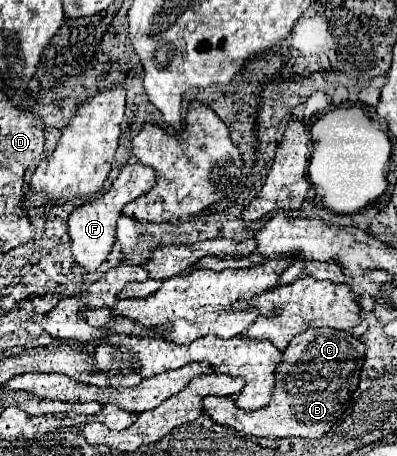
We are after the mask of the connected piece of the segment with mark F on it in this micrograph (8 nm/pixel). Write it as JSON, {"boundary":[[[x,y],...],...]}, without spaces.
{"boundary":[[[131,158],[119,178],[113,182],[111,190],[103,196],[97,198],[85,206],[79,206],[71,212],[69,216],[69,236],[71,236],[71,250],[73,250],[73,258],[75,262],[85,270],[85,272],[95,272],[109,256],[113,244],[115,244],[115,228],[117,228],[117,220],[121,216],[121,208],[139,198],[145,196],[149,190],[153,190],[155,186],[155,172],[153,168],[147,168],[143,164],[139,164],[135,158]]]}

